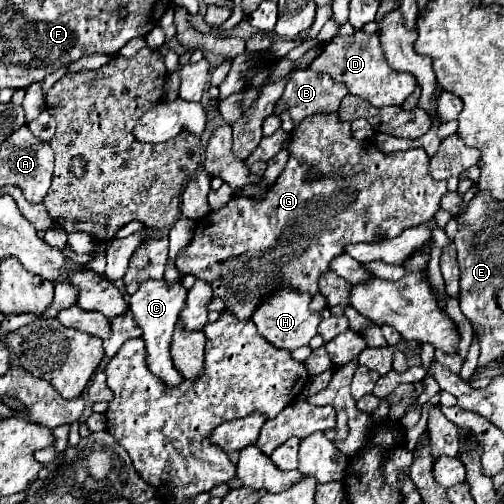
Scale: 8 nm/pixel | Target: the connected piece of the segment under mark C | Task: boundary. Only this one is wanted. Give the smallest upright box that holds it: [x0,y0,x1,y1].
[130,280,186,388]

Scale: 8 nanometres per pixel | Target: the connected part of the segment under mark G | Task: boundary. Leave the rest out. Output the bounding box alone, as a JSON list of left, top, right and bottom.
[176,114,446,320]

